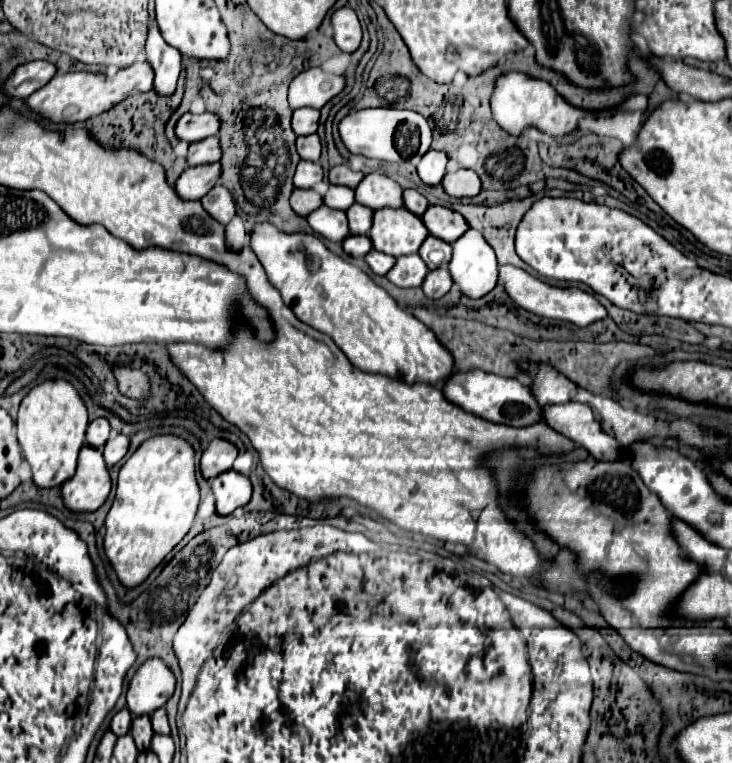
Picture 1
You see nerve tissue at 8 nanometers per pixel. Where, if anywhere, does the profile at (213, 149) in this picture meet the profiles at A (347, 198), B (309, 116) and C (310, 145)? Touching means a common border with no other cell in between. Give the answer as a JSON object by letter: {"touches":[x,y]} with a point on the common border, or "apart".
{"A":"apart","B":"apart","C":"apart"}

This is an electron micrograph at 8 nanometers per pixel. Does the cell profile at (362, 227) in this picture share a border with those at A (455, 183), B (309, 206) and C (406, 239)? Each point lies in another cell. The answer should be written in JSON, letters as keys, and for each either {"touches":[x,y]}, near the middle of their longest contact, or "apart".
{"A":"apart","B":"apart","C":{"touches":[371,222]}}

